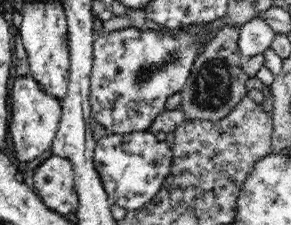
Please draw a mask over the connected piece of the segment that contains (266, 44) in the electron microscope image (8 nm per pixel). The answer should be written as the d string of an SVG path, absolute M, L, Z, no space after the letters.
M257 16L240 26L238 51L246 60L256 54L263 54L270 48L275 32L270 26Z

